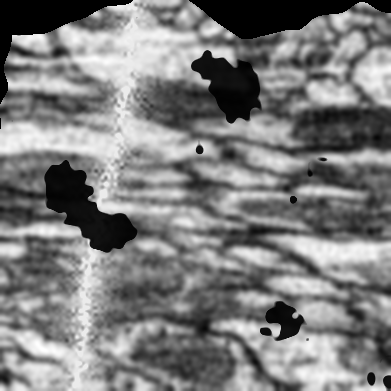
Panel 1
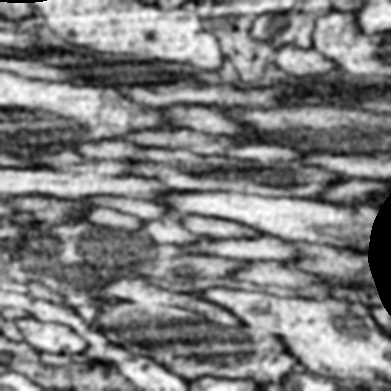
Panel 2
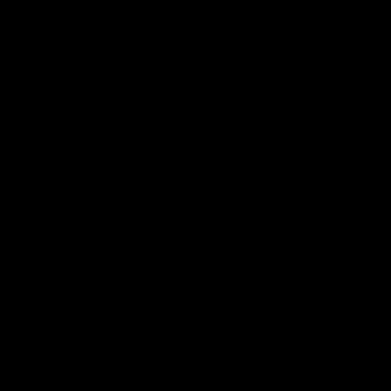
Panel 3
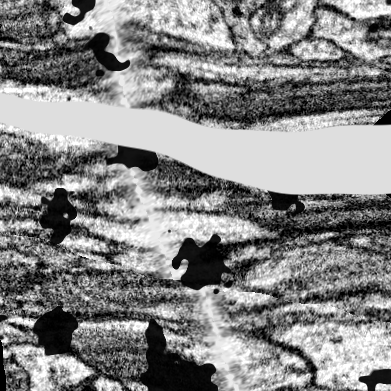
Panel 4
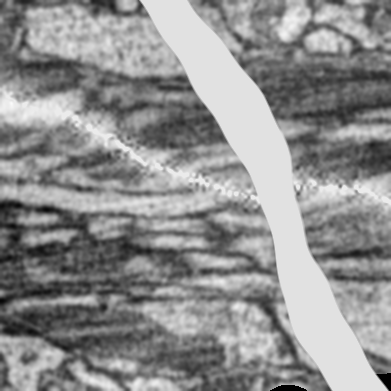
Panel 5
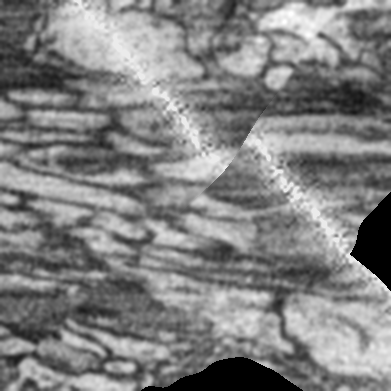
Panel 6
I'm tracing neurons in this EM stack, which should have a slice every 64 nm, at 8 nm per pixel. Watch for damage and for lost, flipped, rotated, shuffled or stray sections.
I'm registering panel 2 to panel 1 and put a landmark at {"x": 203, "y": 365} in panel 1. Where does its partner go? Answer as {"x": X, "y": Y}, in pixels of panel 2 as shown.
{"x": 218, "y": 344}

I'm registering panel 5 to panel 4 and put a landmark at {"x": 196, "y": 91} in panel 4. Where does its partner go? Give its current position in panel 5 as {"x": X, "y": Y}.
{"x": 153, "y": 121}

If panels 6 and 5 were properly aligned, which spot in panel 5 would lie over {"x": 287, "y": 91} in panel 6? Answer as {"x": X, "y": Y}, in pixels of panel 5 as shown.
{"x": 312, "y": 90}

